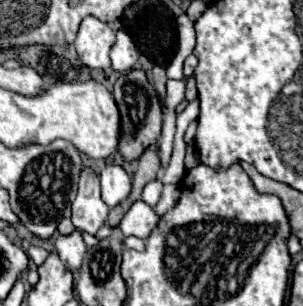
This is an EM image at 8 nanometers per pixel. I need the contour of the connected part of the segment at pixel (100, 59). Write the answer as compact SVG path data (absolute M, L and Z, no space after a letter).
M88 16L82 20L78 36L74 40L74 48L78 52L78 58L88 68L110 68L108 52L116 42L116 33L108 24L100 22L94 16Z

